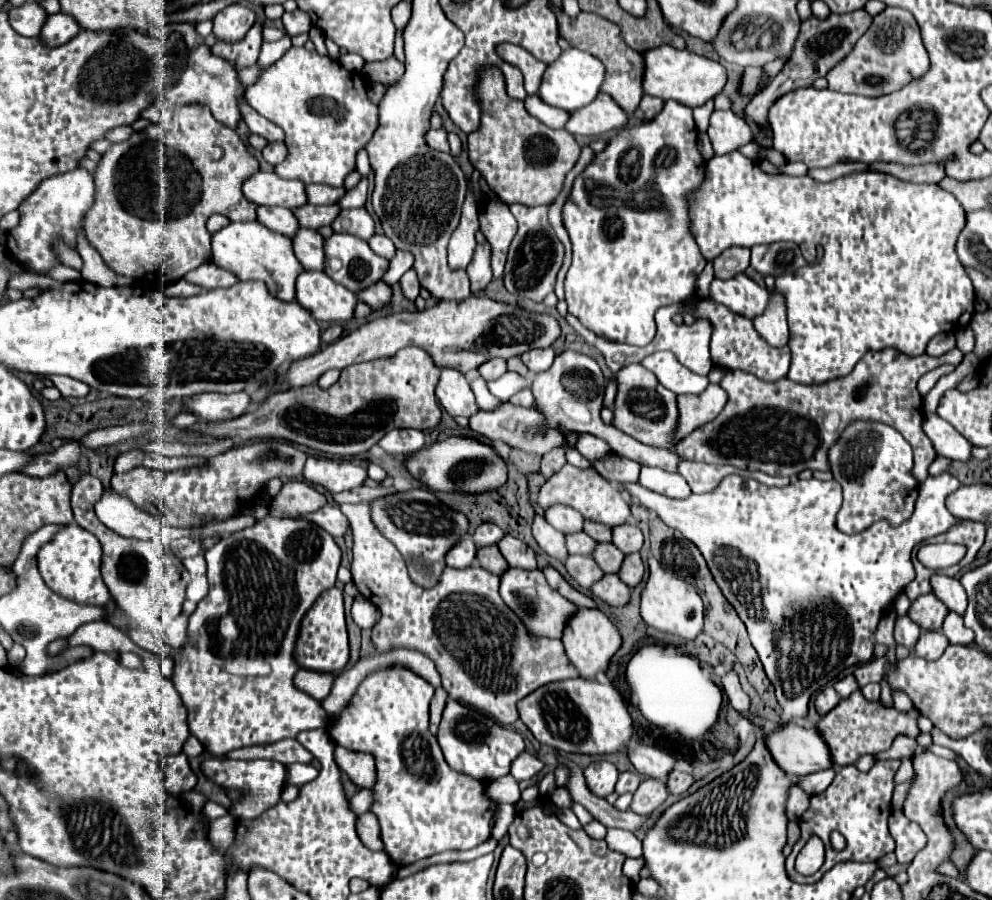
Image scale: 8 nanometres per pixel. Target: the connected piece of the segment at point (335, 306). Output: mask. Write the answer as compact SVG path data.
M302 272L296 278L296 302L318 322L352 320L356 296L324 272Z

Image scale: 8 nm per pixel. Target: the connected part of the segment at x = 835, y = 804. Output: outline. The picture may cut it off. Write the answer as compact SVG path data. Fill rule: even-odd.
M900 760L876 762L870 768L870 772L866 772L866 774L858 772L858 768L854 768L854 766L838 768L834 782L822 794L814 794L810 798L810 808L800 818L802 834L792 848L792 854L786 858L786 872L788 872L790 880L800 882L800 884L804 884L804 882L812 884L812 882L818 882L824 876L824 872L828 872L838 862L876 862L878 858L882 858L884 854L894 850L894 840L888 832L886 820L890 816L888 810L890 810L890 800L892 800L892 792L894 792L892 778L894 778L898 768L900 768ZM832 830L838 830L848 842L842 852L834 852L830 848L828 836ZM810 836L818 836L824 842L826 860L816 874L804 878L802 874L798 874L794 870L794 858L800 852L800 848L808 842Z

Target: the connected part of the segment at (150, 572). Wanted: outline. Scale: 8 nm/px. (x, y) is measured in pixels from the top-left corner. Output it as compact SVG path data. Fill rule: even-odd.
M82 474L74 484L72 484L72 494L70 494L70 502L72 502L72 512L74 512L74 518L76 518L76 524L80 524L84 530L92 532L100 544L102 544L102 578L104 578L104 584L108 586L110 594L114 596L116 604L122 608L122 612L132 618L136 624L142 624L142 626L148 626L150 634L162 642L166 642L168 646L172 648L180 648L182 644L186 644L186 626L188 626L188 618L184 616L182 612L182 602L184 602L184 590L186 590L186 584L190 580L188 572L184 570L182 562L168 552L164 552L164 548L158 548L154 546L152 542L142 542L142 540L128 540L128 538L120 538L118 534L110 532L106 526L102 526L102 522L96 518L94 514L94 502L102 496L102 482L90 474Z

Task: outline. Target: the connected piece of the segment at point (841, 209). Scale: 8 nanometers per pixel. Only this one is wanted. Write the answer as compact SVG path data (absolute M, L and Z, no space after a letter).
M714 110L708 136L714 152L724 156L714 156L706 162L702 186L688 196L690 232L704 258L716 258L728 246L752 246L778 240L792 240L802 252L812 252L812 256L818 256L818 246L824 250L820 262L806 264L776 278L774 290L786 296L788 308L792 350L790 380L822 384L844 378L868 350L894 348L906 356L920 356L930 338L940 332L952 332L960 316L962 326L970 322L976 296L954 252L966 218L962 206L950 192L936 184L910 184L880 172L856 172L834 182L816 182L810 176L800 176L788 184L786 176L768 176L756 162L734 152L740 146L736 146L736 114L732 110Z

